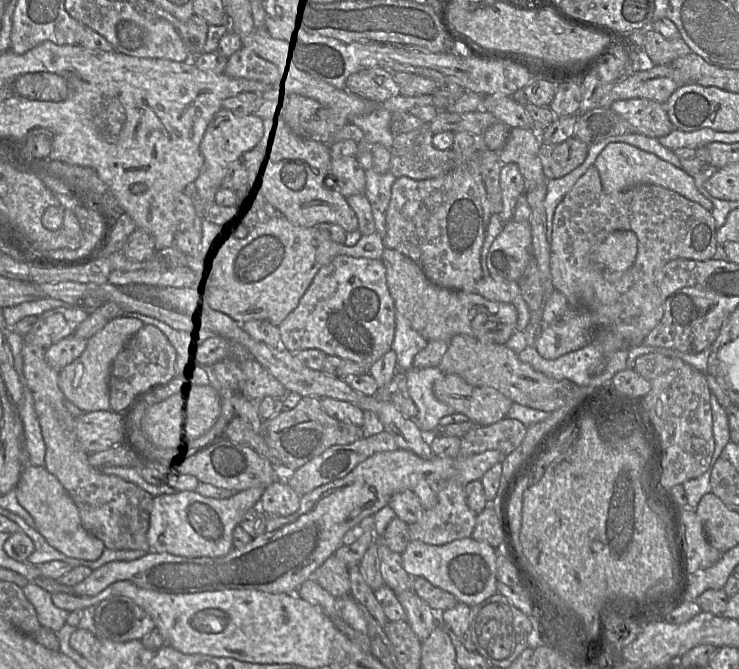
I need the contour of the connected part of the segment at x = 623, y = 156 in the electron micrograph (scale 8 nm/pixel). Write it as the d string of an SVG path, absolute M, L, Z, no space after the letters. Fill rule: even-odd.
M615 142L608 144L598 155L593 165L599 172L601 184L606 194L625 191L641 184L651 184L673 190L700 204L709 212L713 209L713 203L700 192L694 178L682 168L676 167L657 155L643 151L628 143Z

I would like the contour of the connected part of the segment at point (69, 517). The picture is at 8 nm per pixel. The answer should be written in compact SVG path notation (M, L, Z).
M27 465L23 468L15 491L19 504L34 519L35 529L50 546L66 556L81 560L94 561L102 555L106 548L104 542L83 528L72 498L57 477L44 466Z

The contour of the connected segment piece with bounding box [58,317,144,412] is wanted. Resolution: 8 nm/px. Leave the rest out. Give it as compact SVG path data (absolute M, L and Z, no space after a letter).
M117 317L110 320L100 331L89 338L84 352L59 371L58 383L65 398L85 412L111 410L109 377L112 364L128 339L143 325L138 319Z

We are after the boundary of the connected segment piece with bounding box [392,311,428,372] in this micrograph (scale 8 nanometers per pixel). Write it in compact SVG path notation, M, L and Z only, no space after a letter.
M396 311L392 350L396 353L398 370L406 372L409 368L413 367L414 357L427 344L427 340L411 327L407 318Z

